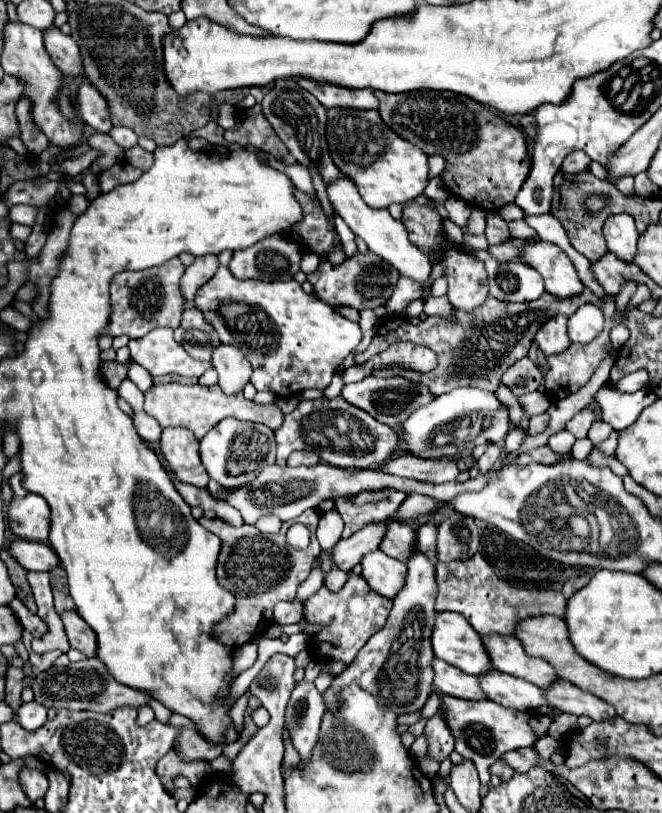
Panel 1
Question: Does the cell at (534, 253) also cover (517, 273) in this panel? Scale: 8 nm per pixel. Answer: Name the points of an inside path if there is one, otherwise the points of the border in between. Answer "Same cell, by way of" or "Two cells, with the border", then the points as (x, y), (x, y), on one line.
Two cells, with the border (516, 259), (521, 263), (527, 264), (528, 266), (535, 268), (542, 275), (545, 284), (545, 291)

